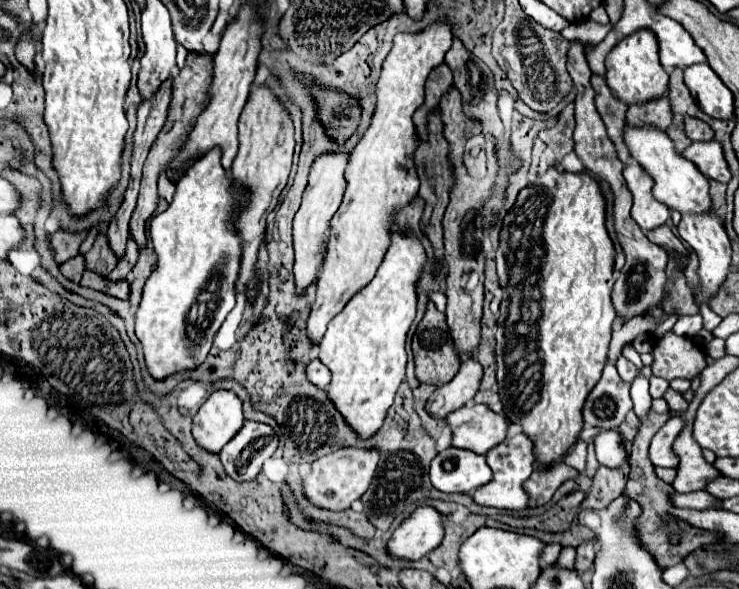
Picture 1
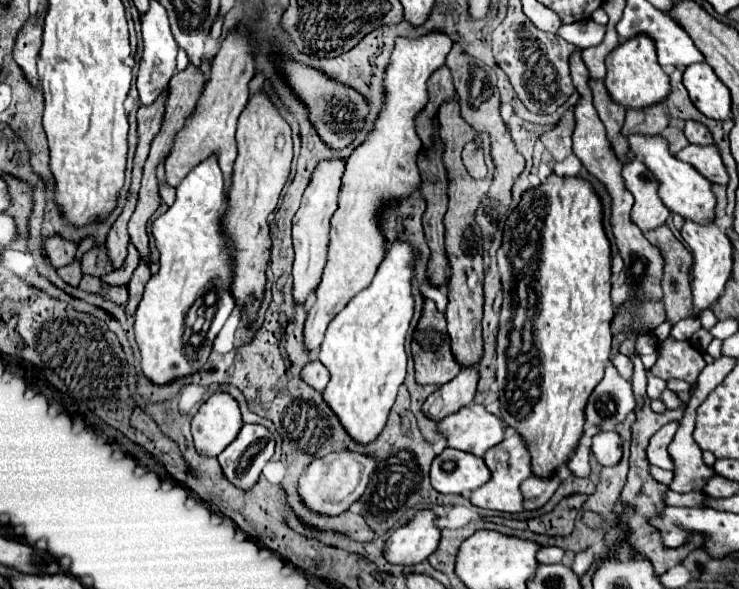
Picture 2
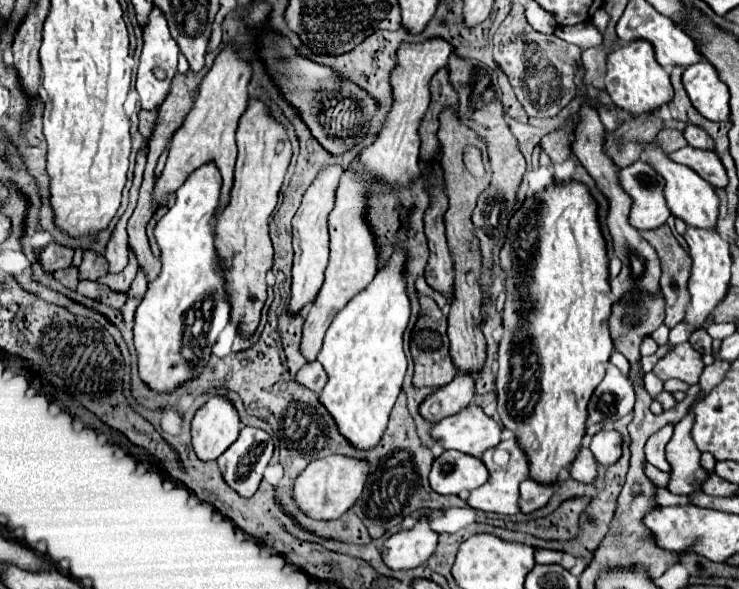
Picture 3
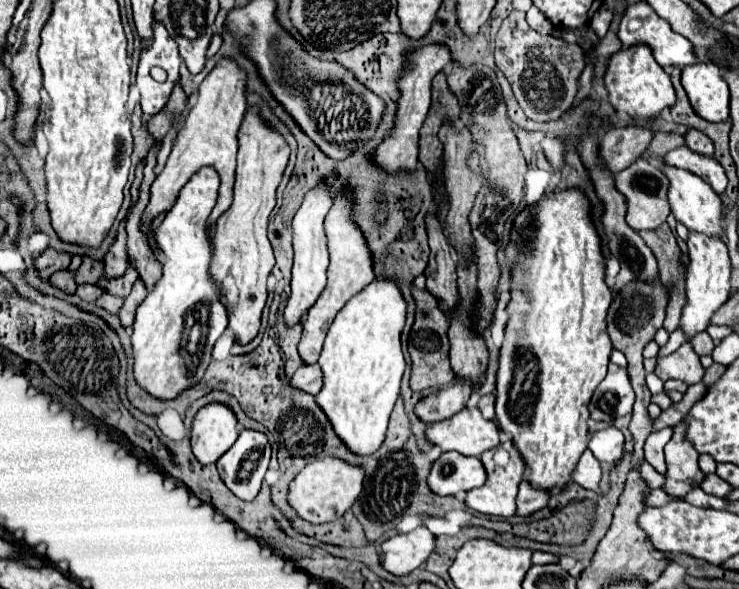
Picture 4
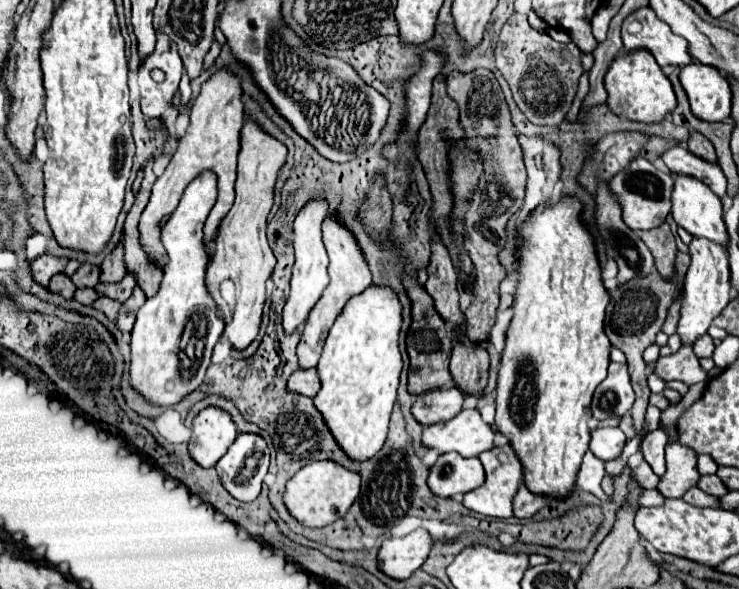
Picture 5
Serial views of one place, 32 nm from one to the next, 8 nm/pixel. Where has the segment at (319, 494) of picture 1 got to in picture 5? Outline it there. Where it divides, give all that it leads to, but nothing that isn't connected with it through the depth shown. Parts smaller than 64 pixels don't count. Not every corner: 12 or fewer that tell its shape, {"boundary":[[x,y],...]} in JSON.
{"boundary":[[330,460],[288,480],[284,504],[302,526],[324,528],[360,494],[360,476]]}

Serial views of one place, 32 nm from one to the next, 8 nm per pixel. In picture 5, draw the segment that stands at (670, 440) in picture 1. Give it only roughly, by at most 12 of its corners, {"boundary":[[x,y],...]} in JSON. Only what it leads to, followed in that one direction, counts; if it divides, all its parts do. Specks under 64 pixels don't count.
{"boundary":[[664,430],[642,440],[642,456],[658,476],[664,474]]}

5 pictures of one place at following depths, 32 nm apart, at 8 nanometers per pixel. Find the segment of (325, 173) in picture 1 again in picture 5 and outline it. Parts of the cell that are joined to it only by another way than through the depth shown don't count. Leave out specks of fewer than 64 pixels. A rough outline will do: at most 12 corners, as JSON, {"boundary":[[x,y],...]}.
{"boundary":[[308,202],[294,222],[296,262],[282,328],[308,320],[328,286],[322,244],[326,202]]}

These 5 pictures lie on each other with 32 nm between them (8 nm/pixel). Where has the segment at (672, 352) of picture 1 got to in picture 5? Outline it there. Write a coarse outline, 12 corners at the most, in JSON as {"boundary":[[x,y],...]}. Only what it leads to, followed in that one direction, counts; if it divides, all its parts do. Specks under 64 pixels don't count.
{"boundary":[[692,348],[660,358],[656,374],[664,382],[688,386],[708,380]]}

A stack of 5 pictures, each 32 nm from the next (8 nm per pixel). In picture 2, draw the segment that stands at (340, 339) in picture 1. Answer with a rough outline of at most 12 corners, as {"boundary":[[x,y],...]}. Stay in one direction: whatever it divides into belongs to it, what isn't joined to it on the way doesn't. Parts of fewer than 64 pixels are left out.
{"boundary":[[396,240],[330,322],[322,396],[372,444],[406,378],[416,252]]}

